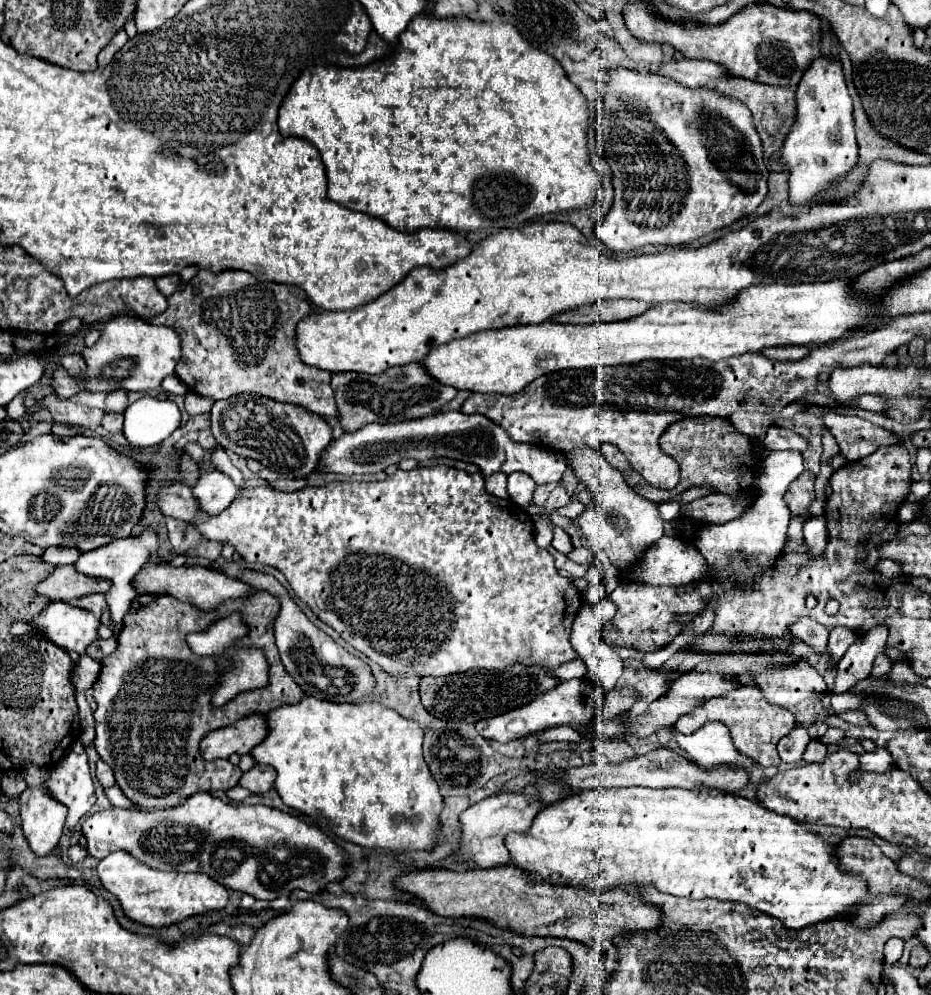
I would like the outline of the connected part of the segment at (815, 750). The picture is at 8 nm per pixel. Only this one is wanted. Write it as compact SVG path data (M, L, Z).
M811 740L805 754L803 754L803 760L809 762L809 764L811 762L821 762L825 758L825 754L827 754L827 746L823 742L819 742L819 740Z

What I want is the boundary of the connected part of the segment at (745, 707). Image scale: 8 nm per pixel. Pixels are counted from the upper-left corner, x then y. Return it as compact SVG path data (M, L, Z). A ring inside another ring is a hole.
M743 686L739 690L707 700L703 706L697 708L697 716L679 718L675 728L683 734L693 734L697 728L701 728L709 720L723 722L731 730L731 738L737 750L749 754L761 766L777 766L781 762L777 754L777 742L797 726L795 716L789 710L771 706L763 698L762 692L753 686Z

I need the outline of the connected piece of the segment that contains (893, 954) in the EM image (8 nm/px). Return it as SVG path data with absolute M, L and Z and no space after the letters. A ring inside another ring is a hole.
M889 938L885 944L885 962L897 962L903 952L903 940L901 938Z

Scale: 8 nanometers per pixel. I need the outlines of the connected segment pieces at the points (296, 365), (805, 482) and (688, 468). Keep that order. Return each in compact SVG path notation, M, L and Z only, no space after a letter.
M201 270L193 280L183 284L173 296L167 298L169 306L161 316L151 318L151 324L165 324L179 330L183 338L183 358L191 360L191 366L177 366L175 374L191 392L213 400L227 400L241 392L261 394L277 402L301 404L319 416L337 416L335 398L331 390L331 372L307 366L295 346L295 328L299 320L307 318L313 310L309 296L299 286L261 282L253 274L243 270Z
M805 470L795 482L791 482L791 486L787 488L785 492L785 502L791 510L791 516L793 518L799 518L799 516L805 516L811 502L815 500L815 474Z
M711 416L685 417L675 426L669 426L661 438L661 446L667 454L671 454L679 466L681 466L681 480L671 490L651 488L639 474L625 474L625 468L621 470L625 476L625 482L643 498L659 502L667 500L673 494L679 494L687 488L705 484L713 488L715 492L731 494L733 498L739 498L743 490L755 484L757 480L757 464L761 464L759 456L753 452L757 448L749 436L741 434L727 418L711 418Z

